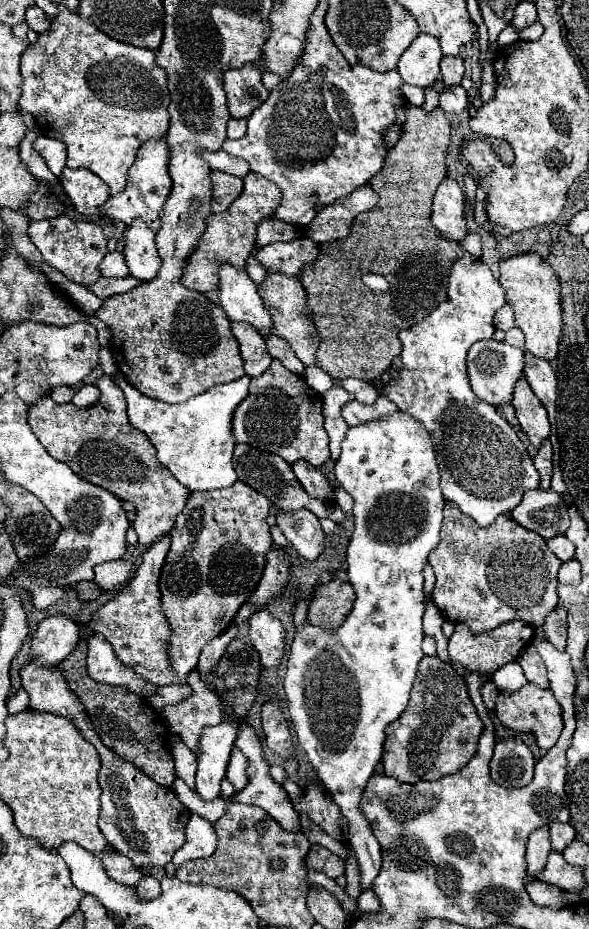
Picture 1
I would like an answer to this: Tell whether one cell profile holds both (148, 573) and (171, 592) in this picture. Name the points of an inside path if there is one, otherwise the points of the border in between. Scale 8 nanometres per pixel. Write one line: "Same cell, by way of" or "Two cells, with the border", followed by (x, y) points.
Two cells, with the border (170, 534), (170, 550), (162, 565), (158, 585), (161, 593), (161, 612), (166, 617), (171, 629), (171, 635), (168, 639), (168, 657), (174, 672)

